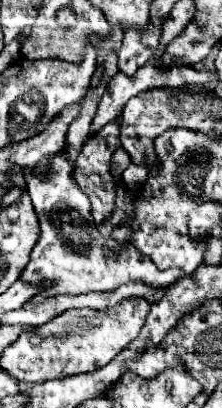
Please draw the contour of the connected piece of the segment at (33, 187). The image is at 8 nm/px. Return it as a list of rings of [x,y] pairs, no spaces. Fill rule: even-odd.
[[[53,155],[49,159],[49,169],[39,177],[33,167],[23,169],[27,189],[35,207],[35,213],[39,217],[39,241],[31,251],[31,259],[27,267],[21,271],[21,281],[29,285],[41,285],[49,283],[49,287],[37,291],[29,303],[39,305],[49,297],[69,293],[89,293],[89,291],[113,291],[121,283],[127,281],[141,281],[153,287],[167,287],[175,283],[177,279],[185,277],[183,271],[179,269],[167,269],[159,271],[151,259],[145,255],[139,255],[131,243],[121,243],[115,239],[105,239],[95,231],[93,227],[93,217],[91,217],[91,207],[87,195],[81,191],[73,177],[73,167],[63,159],[61,155]],[[81,203],[81,207],[79,207]],[[43,235],[53,235],[49,239],[43,239]],[[79,237],[79,239],[75,239]]]

